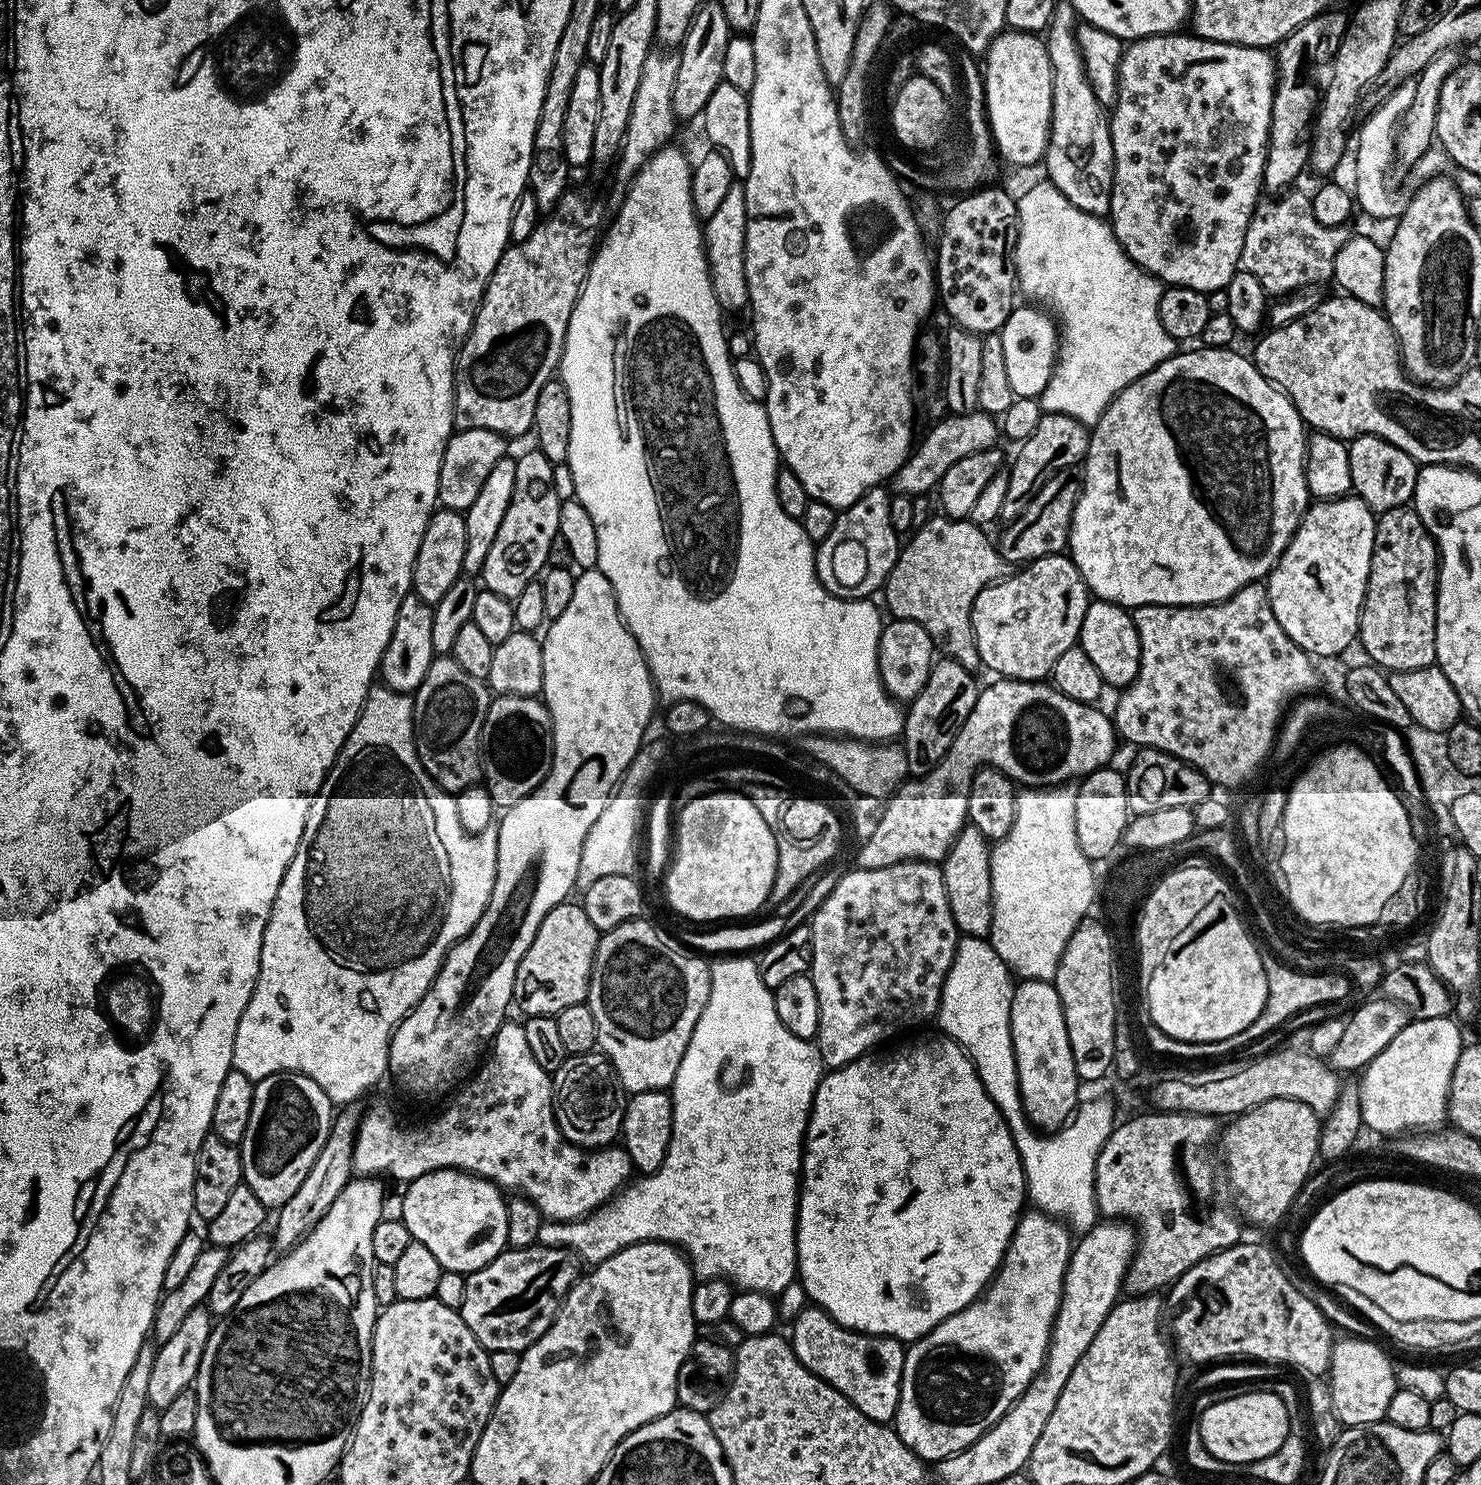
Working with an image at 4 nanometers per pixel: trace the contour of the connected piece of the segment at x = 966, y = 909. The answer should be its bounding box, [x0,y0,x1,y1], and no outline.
[942,824,992,937]

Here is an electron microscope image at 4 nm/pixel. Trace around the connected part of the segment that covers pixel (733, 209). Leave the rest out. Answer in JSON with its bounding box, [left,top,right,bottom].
[703,182,748,309]

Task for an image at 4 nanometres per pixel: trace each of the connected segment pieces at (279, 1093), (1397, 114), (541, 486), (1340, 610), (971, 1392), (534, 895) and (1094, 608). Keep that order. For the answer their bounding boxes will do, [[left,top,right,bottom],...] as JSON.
[[238,1072,334,1210],[1354,83,1415,220],[478,448,561,602],[1266,496,1376,656],[894,1210,1074,1462],[388,568,658,1096],[1078,599,1140,690]]

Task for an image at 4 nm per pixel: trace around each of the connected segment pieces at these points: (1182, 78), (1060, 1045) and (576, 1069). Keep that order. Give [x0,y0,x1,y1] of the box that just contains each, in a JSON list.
[[1110,34,1277,294],[1010,979,1082,1133],[552,1050,625,1148]]

